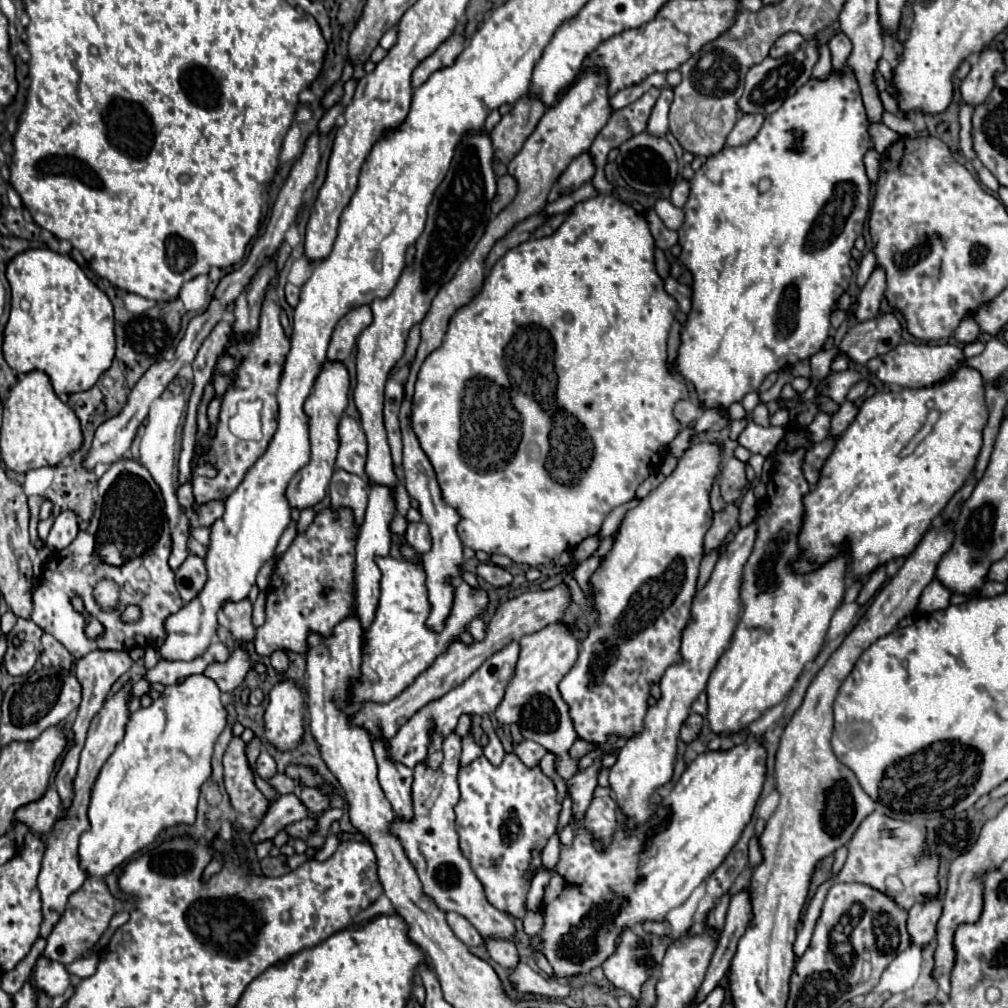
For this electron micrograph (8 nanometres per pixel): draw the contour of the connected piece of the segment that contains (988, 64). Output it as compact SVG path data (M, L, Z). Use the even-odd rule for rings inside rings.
M985 49L979 59L975 61L975 65L971 67L971 73L967 75L967 79L961 83L961 95L963 101L971 103L971 105L979 105L987 99L987 95L991 93L991 89L995 87L993 77L997 73L1005 71L1005 61L1003 61L1003 53L997 49Z

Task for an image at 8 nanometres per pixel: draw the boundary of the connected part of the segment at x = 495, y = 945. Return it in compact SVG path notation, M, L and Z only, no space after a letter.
M489 937L489 939L485 939L485 945L487 945L491 959L497 961L501 967L511 969L511 967L517 965L519 955L515 951L515 945L509 939L491 939Z

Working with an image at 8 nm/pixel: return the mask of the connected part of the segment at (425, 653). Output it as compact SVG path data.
M379 557L375 561L383 573L381 577L381 599L375 611L375 619L369 629L363 633L361 645L361 677L349 685L349 699L343 707L347 717L361 711L367 701L373 703L389 703L395 695L399 695L411 681L435 661L439 653L443 653L453 639L469 625L469 621L483 613L487 607L487 593L483 589L471 589L463 579L451 581L455 585L455 605L451 617L443 633L431 633L425 627L429 617L429 601L427 601L427 587L425 587L425 571L421 565L407 563L403 559L389 559Z

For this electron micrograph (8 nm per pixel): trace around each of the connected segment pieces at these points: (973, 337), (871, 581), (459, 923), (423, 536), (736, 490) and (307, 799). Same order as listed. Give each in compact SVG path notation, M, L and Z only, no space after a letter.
M967 317L967 319L963 319L963 321L961 321L959 329L955 331L955 339L957 339L959 343L967 345L967 343L973 343L973 341L977 341L979 333L981 333L981 331L979 331L979 325L977 325L977 321L975 321L973 317Z
M879 567L875 573L871 573L871 577L861 587L859 597L857 597L857 605L865 605L877 593L877 589L883 585L883 581L885 581L885 567Z
M449 911L447 913L447 923L449 927L453 929L453 933L469 947L475 947L475 945L481 945L483 943L483 937L477 933L477 929L459 913L455 911Z
M409 523L405 539L419 551L419 553L427 553L431 549L431 535L429 535L429 527L427 523Z
M731 457L723 469L721 469L721 477L719 477L719 485L721 485L721 497L725 503L733 503L743 495L743 489L747 485L747 477L745 477L745 465Z
M303 787L299 799L301 799L301 803L305 805L305 809L309 811L309 815L319 815L319 813L323 813L323 811L327 809L327 805L329 805L327 795L325 795L323 791L319 791L319 789Z

